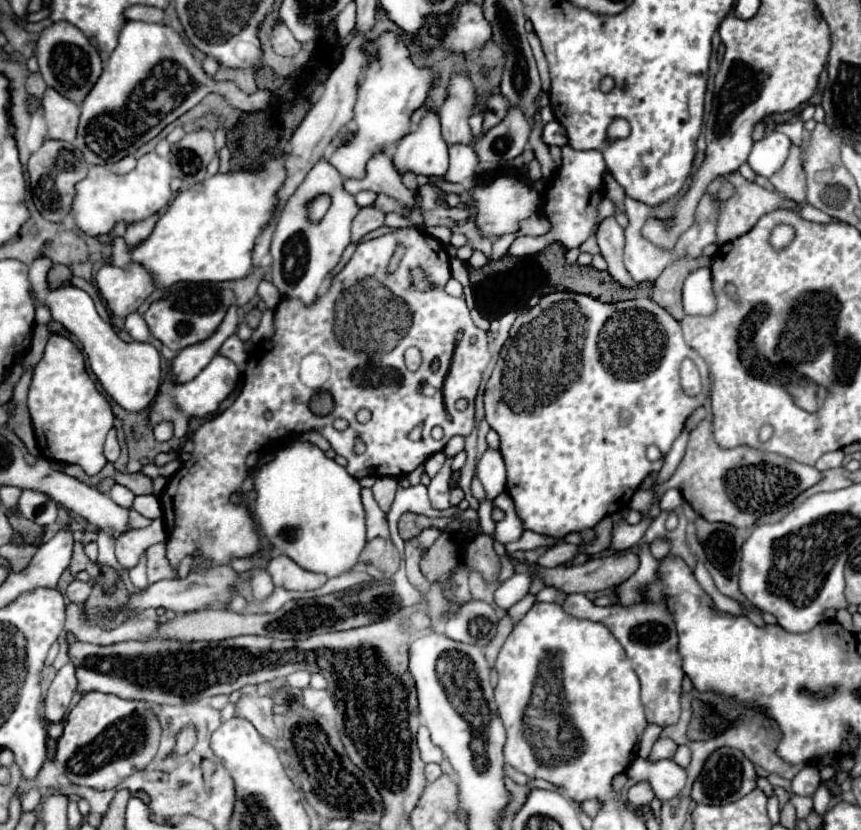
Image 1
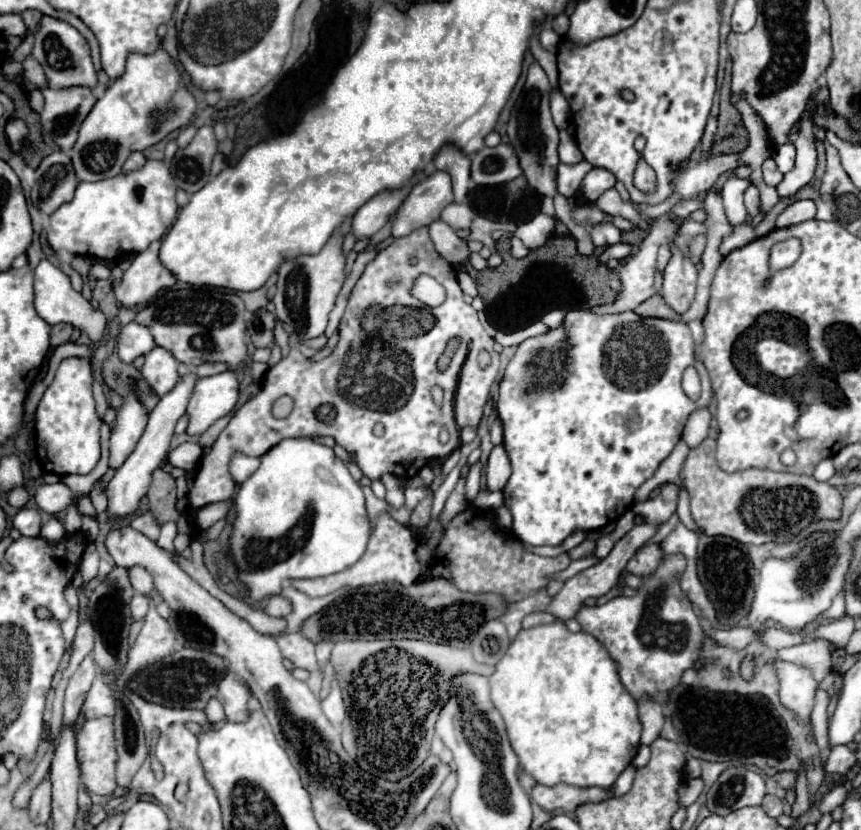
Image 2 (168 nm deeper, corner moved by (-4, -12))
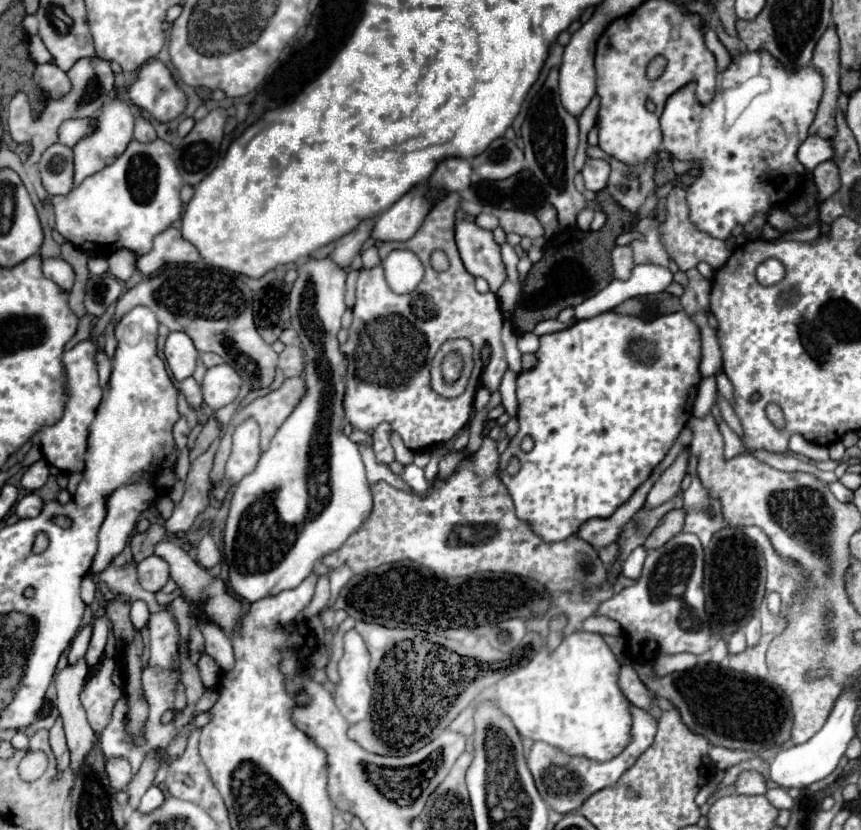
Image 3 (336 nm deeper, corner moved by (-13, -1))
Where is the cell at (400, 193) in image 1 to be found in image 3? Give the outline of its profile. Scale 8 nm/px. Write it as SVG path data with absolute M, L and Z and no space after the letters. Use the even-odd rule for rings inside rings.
M456 221L456 245L468 273L484 277L490 283L490 291L498 293L506 281L506 265L492 231L486 231L472 221Z

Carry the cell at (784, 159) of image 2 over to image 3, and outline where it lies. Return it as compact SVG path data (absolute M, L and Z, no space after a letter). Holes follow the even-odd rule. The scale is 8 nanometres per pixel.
M810 135L798 149L798 161L812 171L816 165L832 159L834 149L832 149L832 141L830 139L822 139L818 135Z

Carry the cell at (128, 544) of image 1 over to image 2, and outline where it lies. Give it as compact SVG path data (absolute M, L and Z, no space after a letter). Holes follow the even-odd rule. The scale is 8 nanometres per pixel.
M141 566L129 568L129 580L131 580L131 586L135 588L135 592L139 592L139 594L151 594L153 592L151 574L145 568L141 568Z

